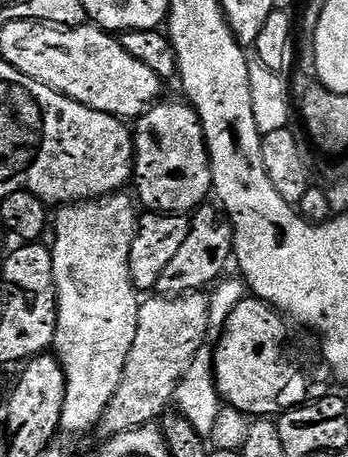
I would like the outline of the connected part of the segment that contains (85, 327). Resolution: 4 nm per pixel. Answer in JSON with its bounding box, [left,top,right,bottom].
[49,191,139,433]

